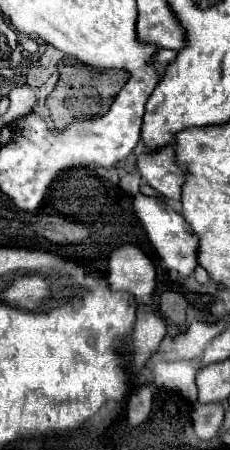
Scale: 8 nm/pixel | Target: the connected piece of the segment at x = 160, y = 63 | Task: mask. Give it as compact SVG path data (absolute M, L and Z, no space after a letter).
M158 49L158 51L152 57L152 64L155 65L158 74L163 75L164 69L167 67L171 60L175 59L177 51L170 49Z

